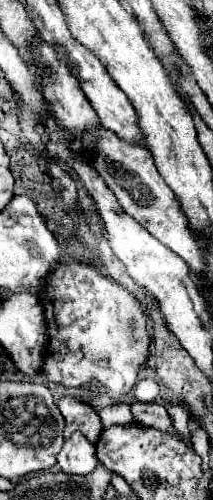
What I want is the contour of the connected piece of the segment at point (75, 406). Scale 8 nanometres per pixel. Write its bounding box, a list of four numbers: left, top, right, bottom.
[57,396,101,442]

